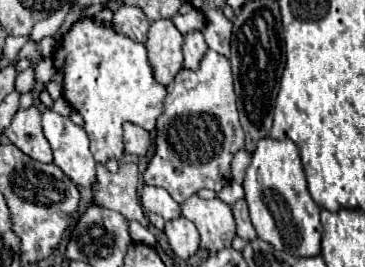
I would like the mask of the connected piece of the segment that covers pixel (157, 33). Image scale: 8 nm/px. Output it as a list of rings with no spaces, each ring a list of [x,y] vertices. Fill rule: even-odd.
[[[156,20],[150,26],[146,50],[150,64],[154,66],[154,76],[164,86],[168,86],[174,80],[174,74],[184,68],[182,38],[184,34],[172,24],[172,20]]]

